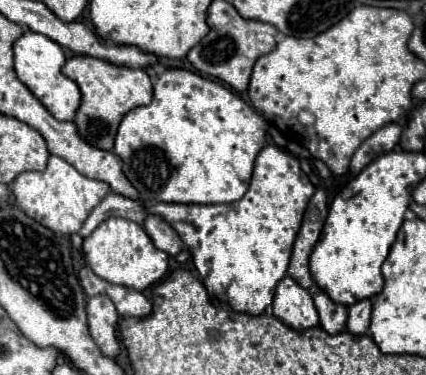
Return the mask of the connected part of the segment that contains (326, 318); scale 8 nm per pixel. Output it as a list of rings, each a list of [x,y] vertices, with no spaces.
[[[322,289],[314,291],[314,305],[318,309],[322,329],[326,329],[330,335],[346,331],[348,309],[344,305],[338,305],[338,303],[330,301],[330,297],[326,297],[326,293],[322,293]]]

